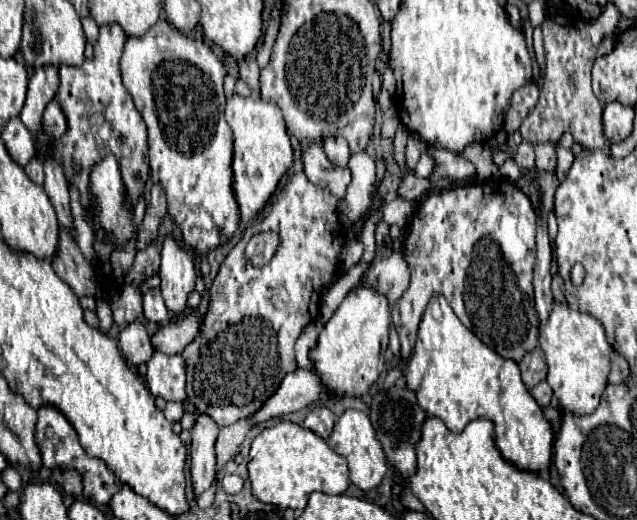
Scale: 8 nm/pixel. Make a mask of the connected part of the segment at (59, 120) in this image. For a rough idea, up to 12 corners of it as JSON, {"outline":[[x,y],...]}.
{"outline":[[55,98],[43,112],[43,130],[61,138],[67,128]]}

